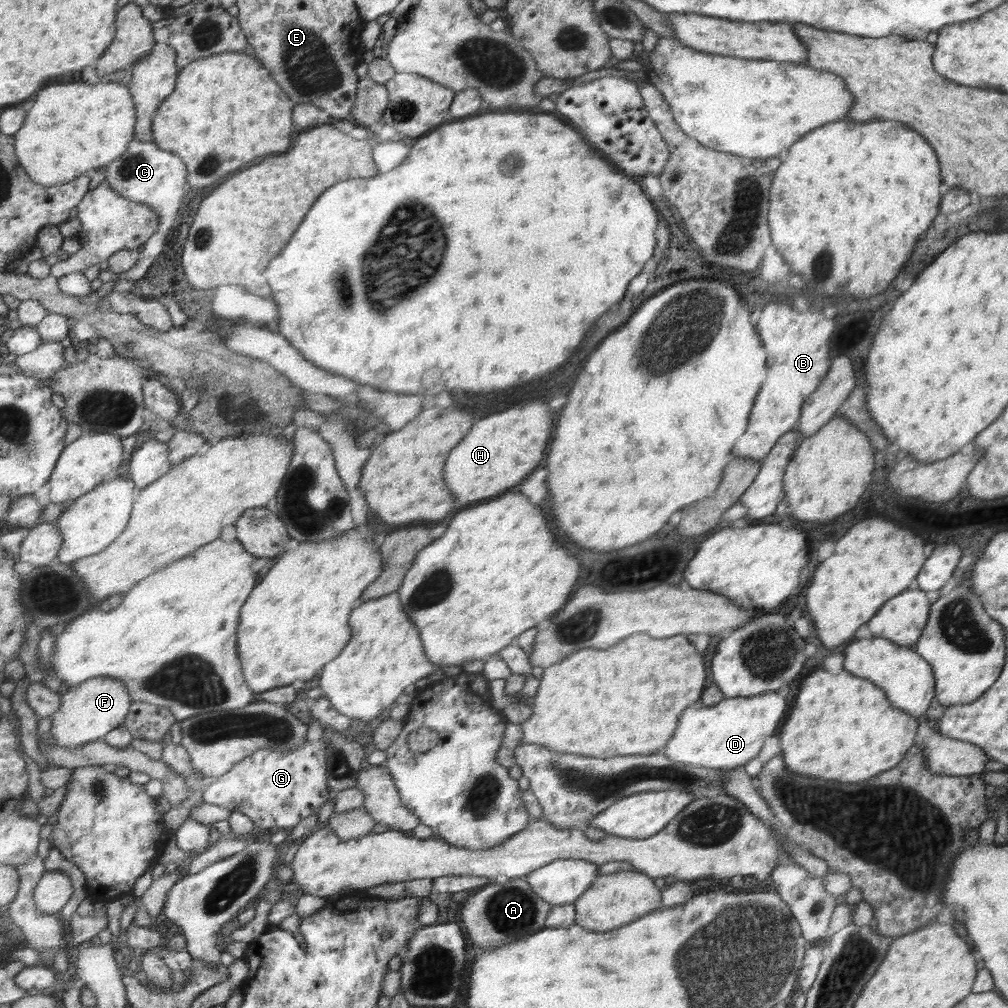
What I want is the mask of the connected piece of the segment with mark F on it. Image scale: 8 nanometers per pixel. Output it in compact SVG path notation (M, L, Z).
M114 677L90 679L80 686L71 687L62 696L62 705L52 717L53 728L48 733L55 736L57 745L64 745L71 749L80 748L106 738L114 729L124 725L134 702L133 694L123 680Z

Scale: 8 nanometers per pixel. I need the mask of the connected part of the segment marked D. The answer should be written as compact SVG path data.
M780 692L724 697L716 706L686 710L686 714L682 714L682 726L678 724L662 753L676 762L709 769L734 769L746 765L760 754L764 741L775 735L784 712L786 698Z

